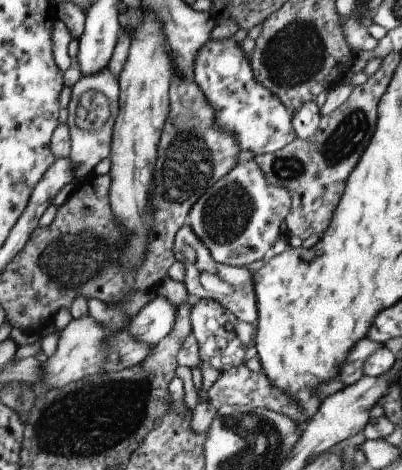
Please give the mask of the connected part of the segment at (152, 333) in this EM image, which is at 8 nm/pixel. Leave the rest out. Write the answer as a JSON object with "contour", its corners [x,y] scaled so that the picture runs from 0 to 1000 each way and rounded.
{"contour":[[[388,628],[348,664],[328,677],[318,706],[328,719],[363,728],[363,732],[396,730],[423,711],[438,689],[443,655],[433,655],[408,630]]]}

